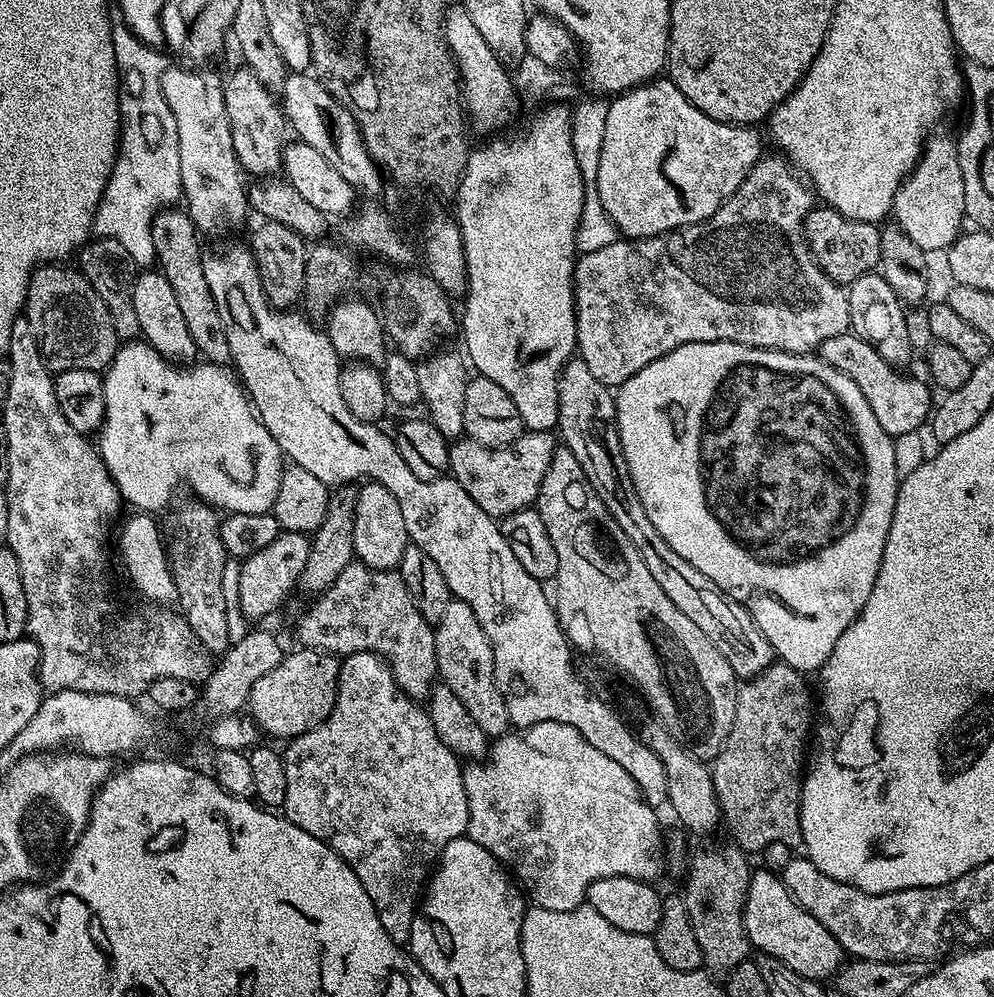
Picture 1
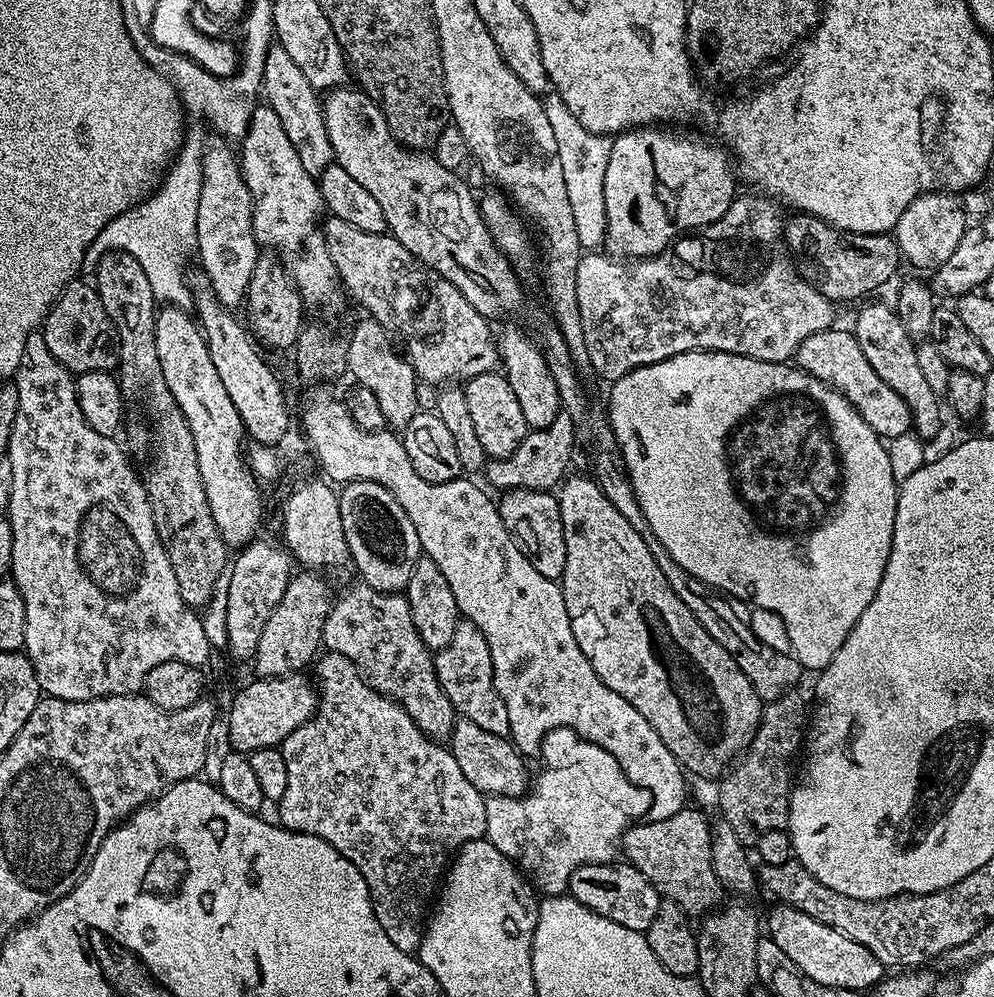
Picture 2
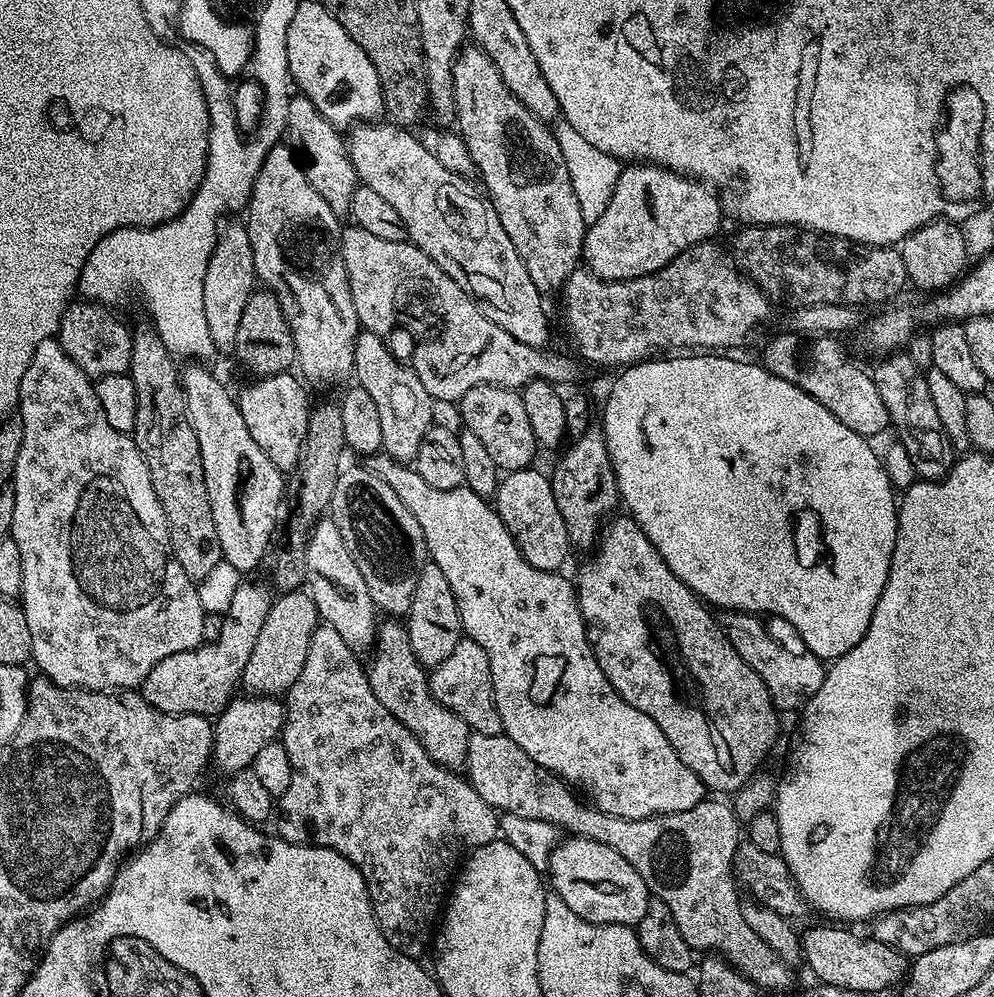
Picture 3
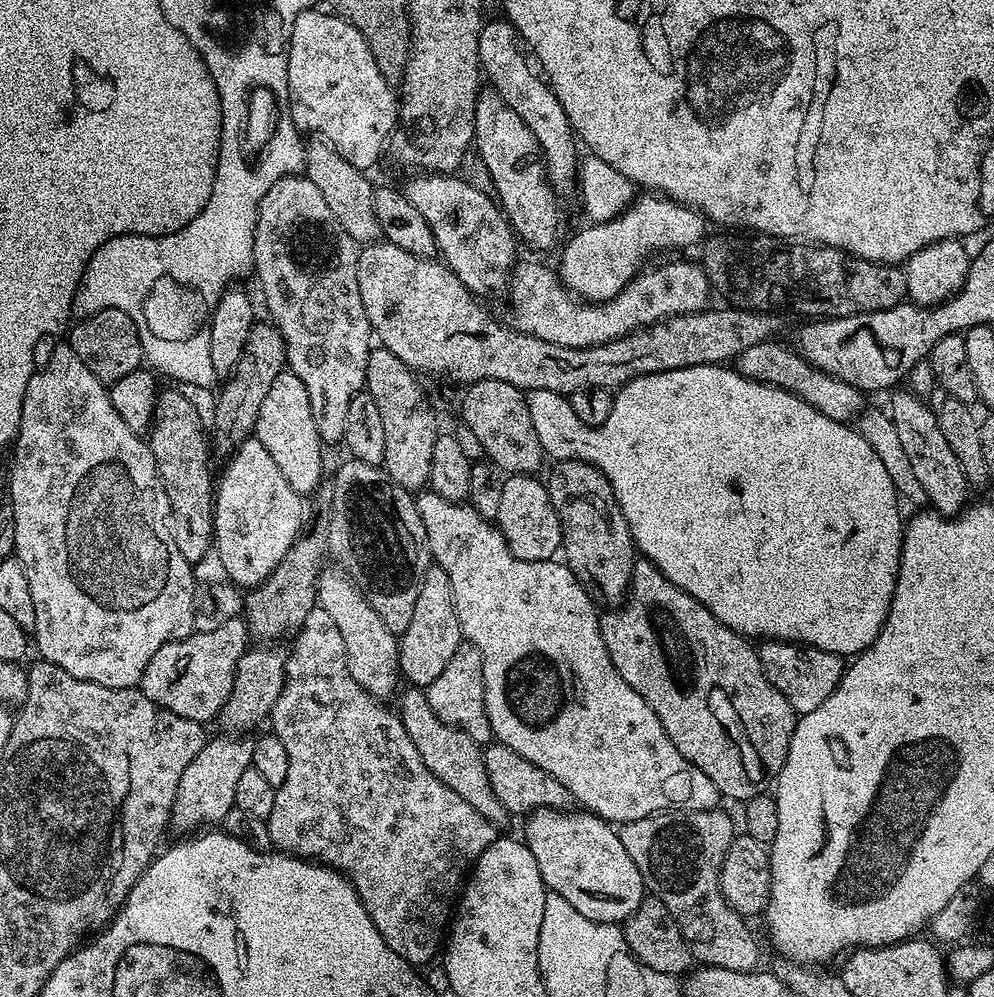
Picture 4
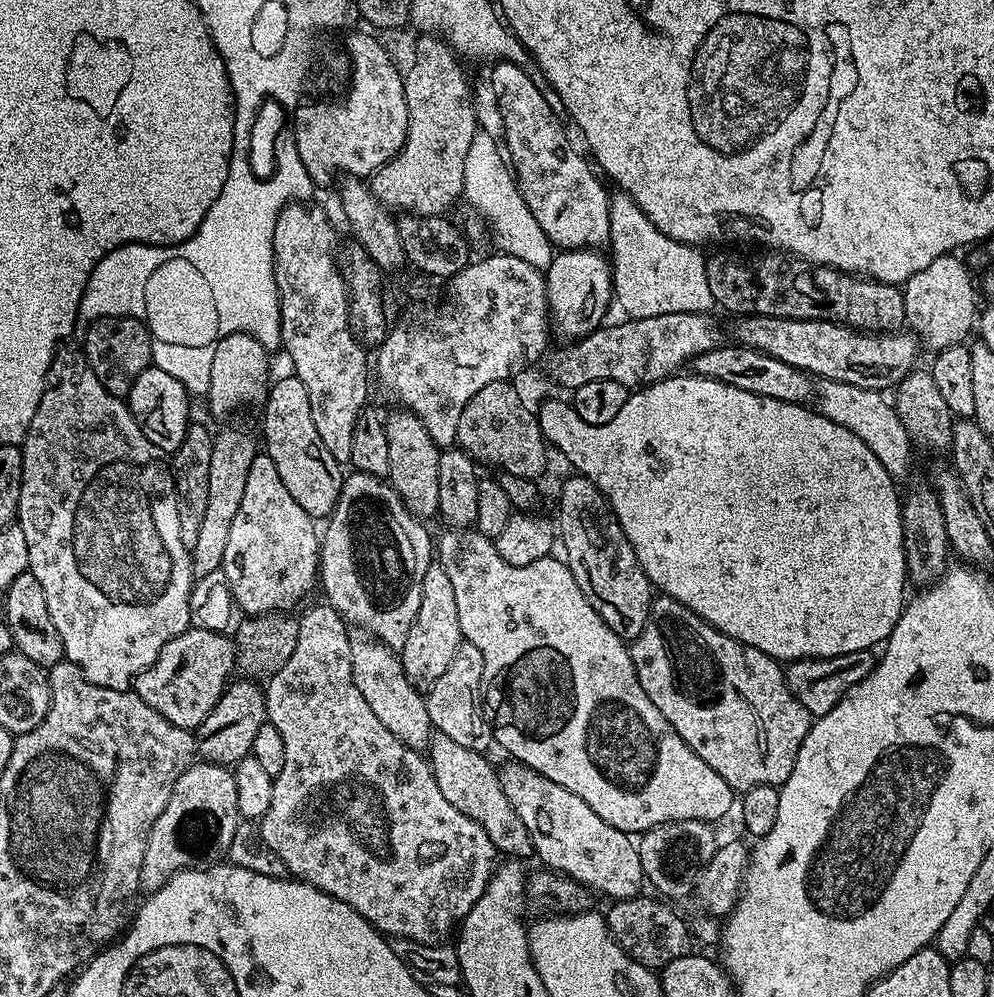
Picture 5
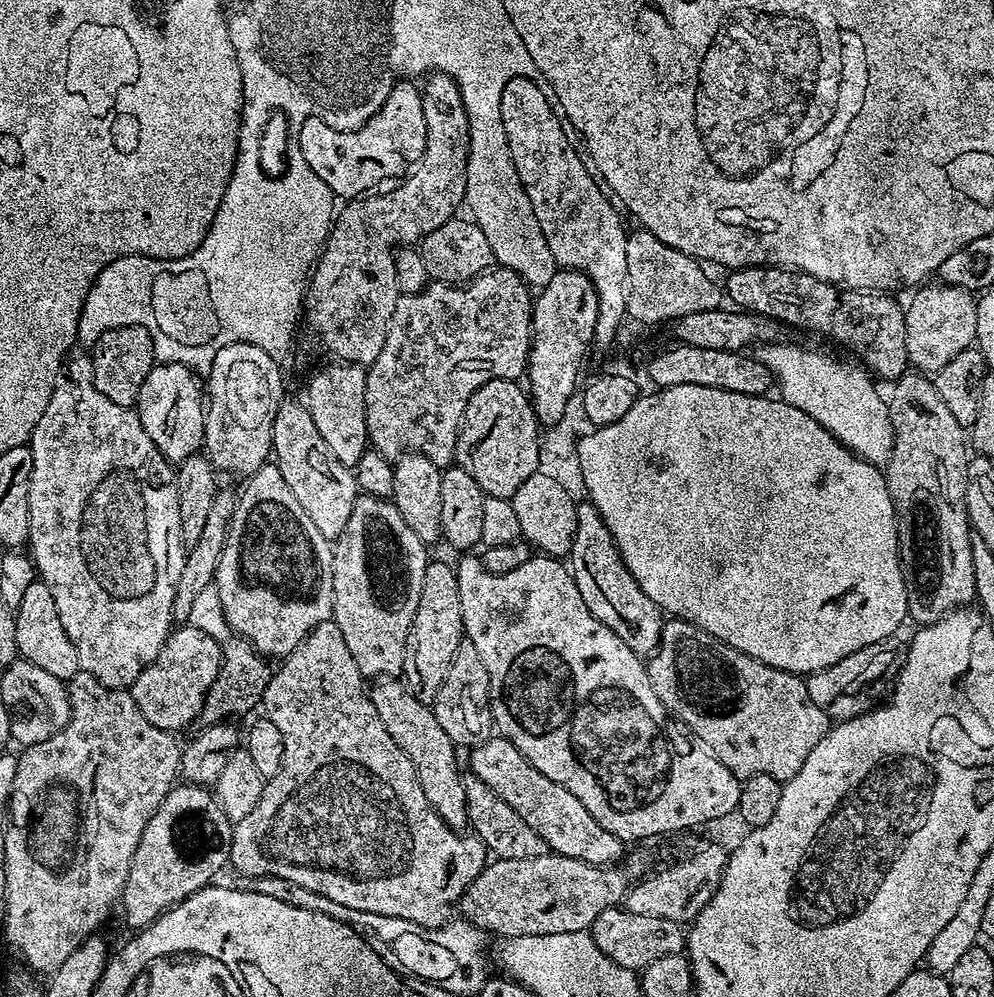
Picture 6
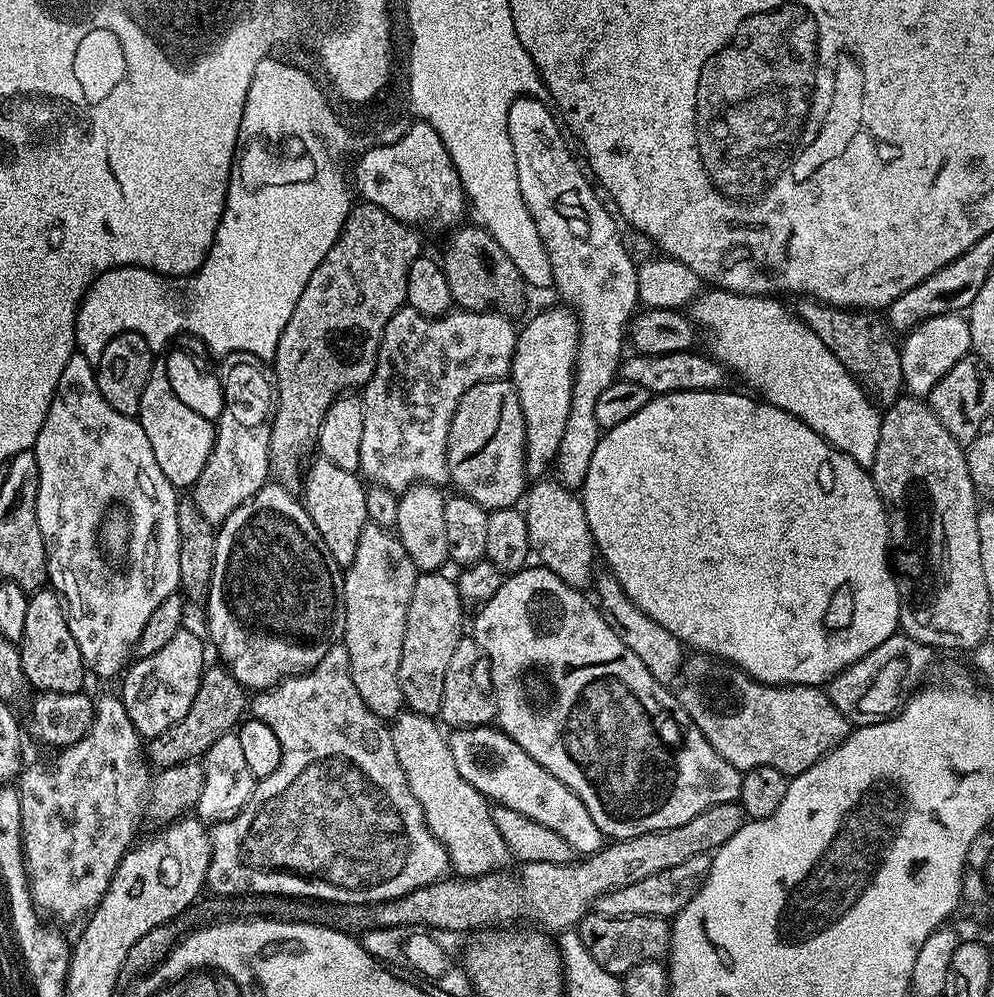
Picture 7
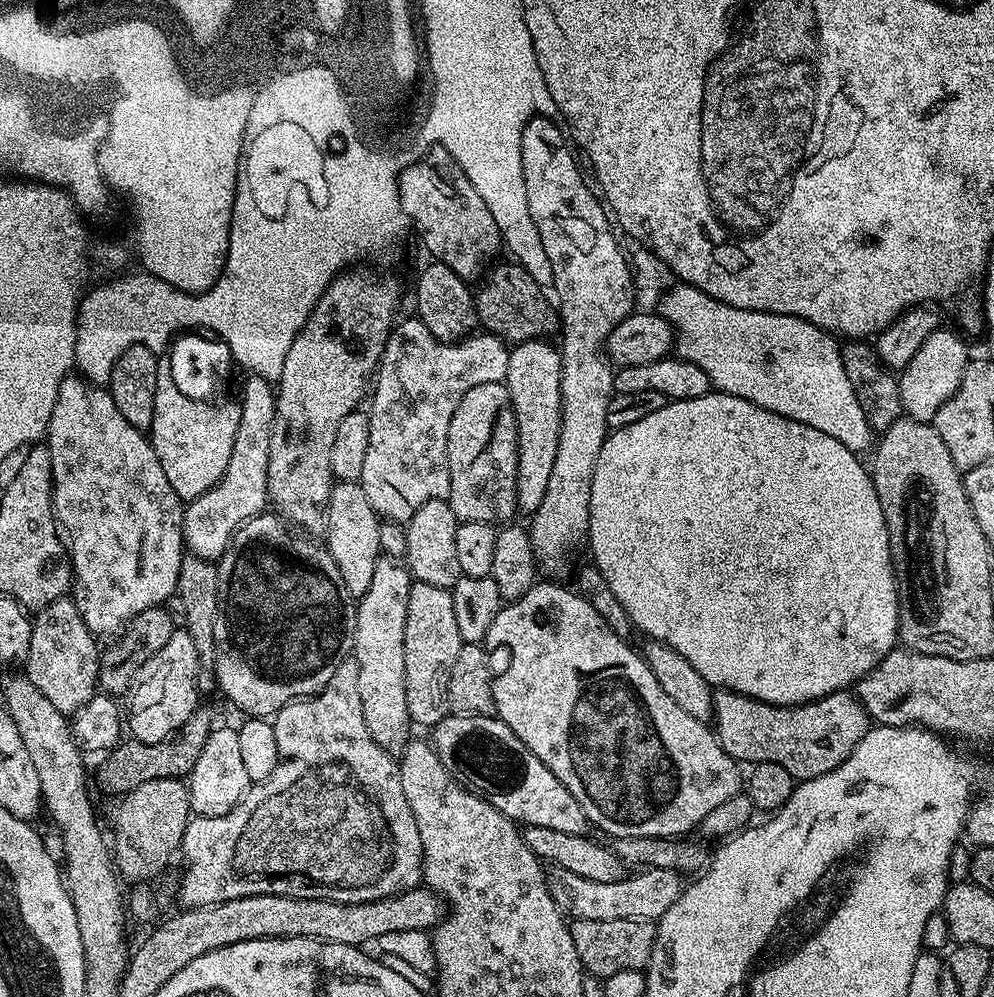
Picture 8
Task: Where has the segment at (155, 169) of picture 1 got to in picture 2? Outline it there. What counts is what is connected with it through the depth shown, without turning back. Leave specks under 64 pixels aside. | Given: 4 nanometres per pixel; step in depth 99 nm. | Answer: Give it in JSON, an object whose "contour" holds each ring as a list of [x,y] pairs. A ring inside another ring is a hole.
{"contour":[[[184,152],[183,159],[176,164],[175,171],[172,171],[171,179],[168,179],[167,187],[159,196],[149,200],[141,199],[139,204],[134,205],[130,210],[126,210],[118,218],[114,218],[94,238],[94,242],[89,246],[88,252],[84,255],[84,268],[88,270],[95,269],[96,263],[105,252],[125,252],[134,254],[138,266],[146,274],[150,281],[150,290],[154,290],[157,301],[163,302],[168,306],[175,306],[185,310],[193,307],[194,301],[192,292],[188,288],[188,278],[184,263],[188,260],[188,255],[197,251],[196,246],[196,227],[198,226],[198,194],[200,192],[201,166],[194,160],[191,160],[191,152]]]}

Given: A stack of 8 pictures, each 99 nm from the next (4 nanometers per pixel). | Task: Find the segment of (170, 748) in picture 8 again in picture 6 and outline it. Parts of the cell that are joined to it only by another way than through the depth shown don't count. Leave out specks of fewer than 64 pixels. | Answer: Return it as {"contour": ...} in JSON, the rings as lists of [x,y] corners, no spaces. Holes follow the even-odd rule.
{"contour":[[[232,638],[236,640],[224,640],[220,645],[220,669],[218,670],[218,678],[214,678],[214,682],[210,686],[210,690],[204,699],[204,705],[200,711],[198,720],[201,725],[222,724],[231,721],[232,716],[244,716],[252,707],[259,705],[264,698],[264,691],[270,682],[274,668],[265,657],[261,656],[247,640],[243,638]]]}

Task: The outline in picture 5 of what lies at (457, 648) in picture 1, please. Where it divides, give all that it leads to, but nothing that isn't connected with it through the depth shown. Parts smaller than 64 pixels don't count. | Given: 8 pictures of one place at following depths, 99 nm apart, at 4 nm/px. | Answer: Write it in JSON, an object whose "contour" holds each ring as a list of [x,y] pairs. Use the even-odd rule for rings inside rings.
{"contour":[[[461,639],[450,667],[438,677],[431,688],[427,689],[428,713],[435,731],[446,734],[454,742],[466,746],[466,750],[487,753],[488,747],[493,747],[492,726],[484,707],[484,663],[482,650],[474,646],[469,640]]]}

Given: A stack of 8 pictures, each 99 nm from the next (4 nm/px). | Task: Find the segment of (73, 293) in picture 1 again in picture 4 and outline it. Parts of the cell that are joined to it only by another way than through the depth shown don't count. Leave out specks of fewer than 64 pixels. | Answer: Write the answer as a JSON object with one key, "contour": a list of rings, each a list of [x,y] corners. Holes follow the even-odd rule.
{"contour":[[[103,308],[92,316],[77,319],[71,325],[66,336],[66,343],[75,350],[78,358],[86,362],[90,374],[98,378],[105,386],[126,378],[126,374],[137,371],[144,360],[144,347],[140,341],[140,327],[122,310]]]}

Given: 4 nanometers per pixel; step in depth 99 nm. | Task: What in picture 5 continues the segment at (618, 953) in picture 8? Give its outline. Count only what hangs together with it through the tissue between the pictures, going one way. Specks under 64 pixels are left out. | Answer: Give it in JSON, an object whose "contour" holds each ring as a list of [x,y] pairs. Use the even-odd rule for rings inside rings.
{"contour":[[[641,894],[615,901],[612,909],[606,912],[606,919],[608,932],[620,943],[620,949],[627,956],[647,968],[663,970],[667,964],[674,962],[674,958],[689,955],[691,948],[688,947],[694,944],[694,937],[686,920],[684,924],[683,918],[668,905],[671,903],[652,896]]]}

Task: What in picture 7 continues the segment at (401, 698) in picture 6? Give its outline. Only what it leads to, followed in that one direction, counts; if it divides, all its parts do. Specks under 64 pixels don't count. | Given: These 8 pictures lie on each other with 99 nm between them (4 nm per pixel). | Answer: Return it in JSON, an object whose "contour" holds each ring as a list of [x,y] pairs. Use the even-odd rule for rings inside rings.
{"contour":[[[411,710],[401,711],[390,724],[398,766],[402,766],[402,774],[406,774],[410,790],[414,798],[418,798],[418,806],[422,806],[428,828],[446,850],[451,871],[460,878],[475,878],[501,871],[507,865],[504,863],[510,860],[510,853],[506,842],[502,842],[502,834],[498,834],[498,826],[494,826],[489,801],[474,790],[462,774],[458,774],[454,754],[450,754],[448,737],[443,731],[440,733],[439,727],[441,725],[431,716]]]}

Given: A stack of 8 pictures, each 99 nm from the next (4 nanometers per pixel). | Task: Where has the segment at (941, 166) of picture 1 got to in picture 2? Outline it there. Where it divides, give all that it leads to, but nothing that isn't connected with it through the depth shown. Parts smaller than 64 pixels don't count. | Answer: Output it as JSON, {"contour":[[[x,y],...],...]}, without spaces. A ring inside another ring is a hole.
{"contour":[[[946,191],[923,192],[916,196],[902,218],[898,218],[894,229],[894,239],[900,248],[901,257],[916,268],[935,270],[950,258],[958,247],[958,242],[966,229],[966,213],[963,203],[953,193]]]}

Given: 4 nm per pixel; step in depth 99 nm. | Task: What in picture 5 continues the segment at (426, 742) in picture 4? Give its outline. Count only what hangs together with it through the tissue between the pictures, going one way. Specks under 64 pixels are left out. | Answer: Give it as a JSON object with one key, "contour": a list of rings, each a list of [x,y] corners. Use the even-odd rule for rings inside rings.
{"contour":[[[433,731],[426,749],[426,759],[432,765],[432,773],[438,782],[438,790],[442,790],[442,798],[446,798],[450,806],[462,810],[466,818],[474,818],[474,822],[478,822],[478,826],[486,830],[490,842],[494,842],[497,853],[508,858],[531,857],[533,850],[530,830],[526,830],[522,818],[518,818],[518,814],[510,806],[506,790],[502,790],[497,765],[492,765],[488,758],[483,752],[466,750],[466,746],[446,738],[446,734],[438,731]]]}

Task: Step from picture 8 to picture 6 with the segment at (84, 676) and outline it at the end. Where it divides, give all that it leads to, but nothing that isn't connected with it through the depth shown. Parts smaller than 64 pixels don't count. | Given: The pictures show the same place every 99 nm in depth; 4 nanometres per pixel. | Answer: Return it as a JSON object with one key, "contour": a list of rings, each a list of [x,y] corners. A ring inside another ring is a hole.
{"contour":[[[36,579],[26,589],[22,602],[18,602],[14,615],[16,618],[14,626],[16,650],[23,659],[65,682],[71,680],[75,672],[81,671],[78,650],[74,650],[74,642],[66,638],[66,630],[62,626],[62,618],[58,618],[58,606],[54,606],[54,594],[50,594],[50,586]]]}

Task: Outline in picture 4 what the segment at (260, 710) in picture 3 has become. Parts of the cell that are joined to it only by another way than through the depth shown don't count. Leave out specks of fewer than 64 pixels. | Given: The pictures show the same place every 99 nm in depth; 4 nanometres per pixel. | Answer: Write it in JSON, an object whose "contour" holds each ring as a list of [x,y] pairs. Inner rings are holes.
{"contour":[[[240,734],[219,735],[213,740],[212,737],[205,739],[202,750],[194,754],[194,762],[190,762],[190,766],[182,770],[182,778],[178,778],[178,794],[170,821],[173,833],[192,834],[205,826],[220,826],[228,815],[233,815],[238,782],[242,773],[252,766],[252,740]]]}

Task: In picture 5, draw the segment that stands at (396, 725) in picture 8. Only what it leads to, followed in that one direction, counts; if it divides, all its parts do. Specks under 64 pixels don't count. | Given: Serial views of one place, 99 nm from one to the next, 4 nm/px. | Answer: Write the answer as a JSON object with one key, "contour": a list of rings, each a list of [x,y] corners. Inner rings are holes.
{"contour":[[[349,471],[343,477],[340,497],[331,516],[322,528],[320,542],[320,571],[318,584],[324,587],[323,599],[333,608],[345,624],[373,640],[380,640],[387,648],[399,650],[410,634],[414,618],[418,618],[418,606],[422,603],[422,578],[434,563],[434,536],[423,528],[421,521],[406,510],[402,498],[392,485],[381,477],[365,472]]]}

